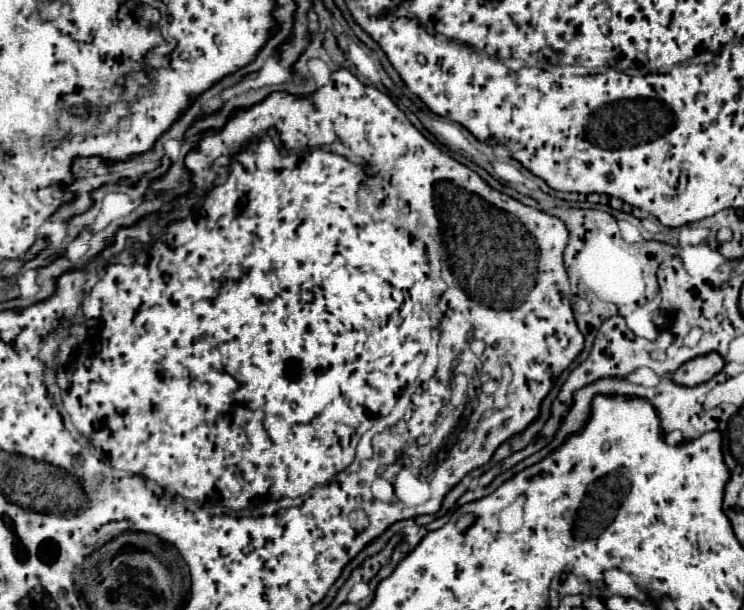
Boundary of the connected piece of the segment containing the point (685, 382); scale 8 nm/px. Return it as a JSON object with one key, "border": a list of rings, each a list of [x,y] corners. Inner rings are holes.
{"border":[[[708,352],[706,356],[696,356],[682,364],[674,374],[672,380],[682,386],[696,386],[708,382],[714,374],[718,374],[724,366],[724,358],[718,352]]]}

